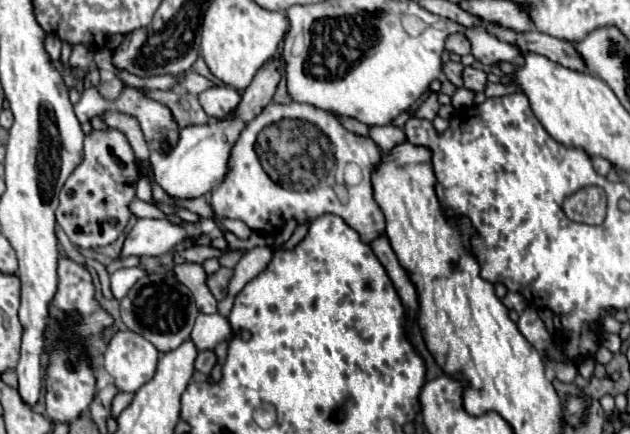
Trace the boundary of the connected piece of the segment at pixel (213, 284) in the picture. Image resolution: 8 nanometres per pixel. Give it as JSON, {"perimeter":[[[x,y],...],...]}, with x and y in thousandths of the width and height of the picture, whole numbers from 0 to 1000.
{"perimeter":[[[349,615],[343,629],[327,638],[327,657],[346,694],[352,694],[359,684],[359,666],[362,666],[365,643],[368,643],[368,620],[362,620],[362,615]]]}

